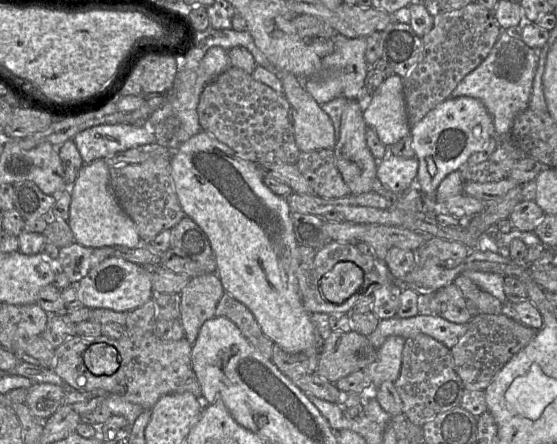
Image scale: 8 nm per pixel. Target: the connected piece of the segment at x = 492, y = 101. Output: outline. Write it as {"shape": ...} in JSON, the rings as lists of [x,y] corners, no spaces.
{"shape":[[[502,30],[489,55],[452,91],[452,98],[468,96],[483,102],[493,119],[494,138],[497,140],[502,135],[509,135],[515,117],[529,107],[538,50],[527,46],[518,31]]]}

